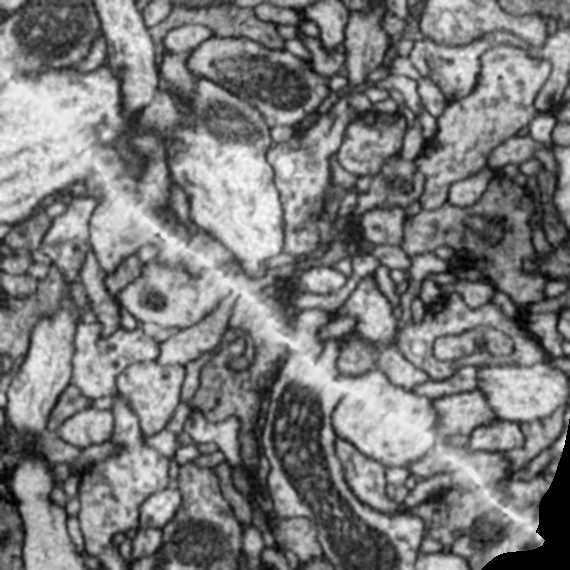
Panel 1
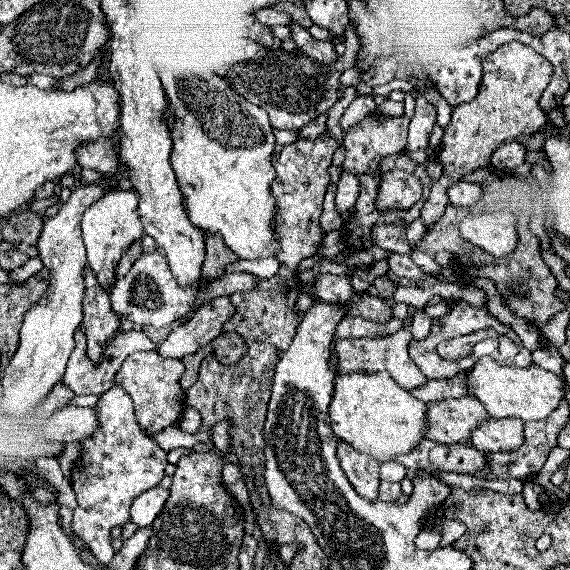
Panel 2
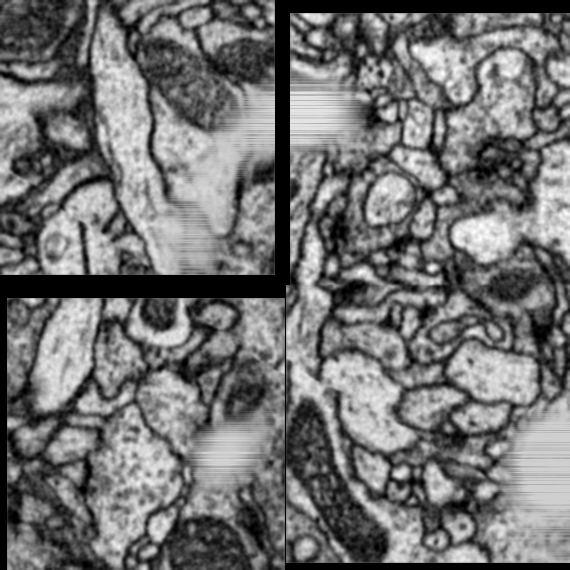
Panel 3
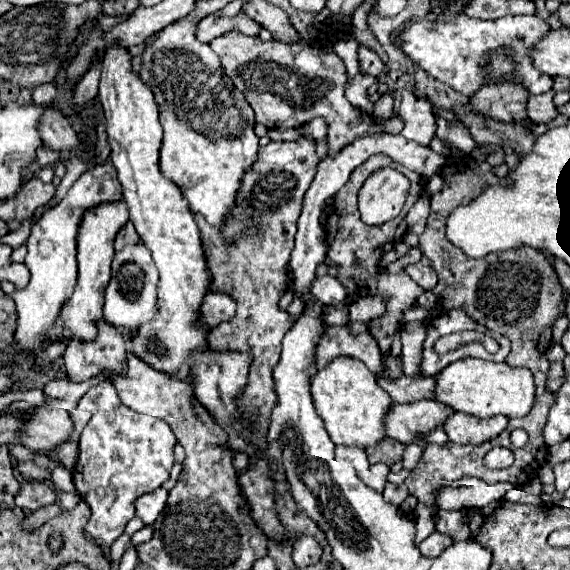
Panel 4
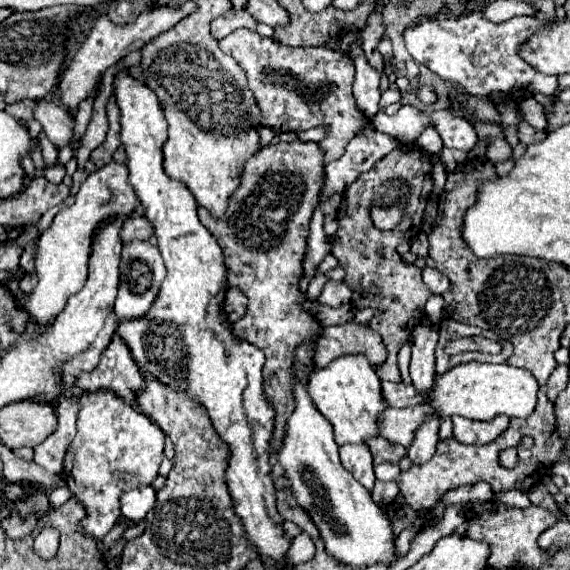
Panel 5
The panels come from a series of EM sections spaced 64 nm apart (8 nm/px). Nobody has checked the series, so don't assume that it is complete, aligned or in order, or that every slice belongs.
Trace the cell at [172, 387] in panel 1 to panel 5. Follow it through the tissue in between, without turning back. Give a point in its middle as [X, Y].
[186, 566]

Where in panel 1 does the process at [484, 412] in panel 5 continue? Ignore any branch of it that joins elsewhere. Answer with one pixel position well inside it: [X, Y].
[517, 394]

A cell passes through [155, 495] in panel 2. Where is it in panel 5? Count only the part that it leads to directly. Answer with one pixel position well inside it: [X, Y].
[136, 505]

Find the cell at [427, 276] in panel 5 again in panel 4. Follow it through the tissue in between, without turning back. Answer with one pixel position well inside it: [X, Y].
[425, 276]

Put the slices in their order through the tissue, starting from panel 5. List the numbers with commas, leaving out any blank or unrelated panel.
5, 4, 3, 2, 1

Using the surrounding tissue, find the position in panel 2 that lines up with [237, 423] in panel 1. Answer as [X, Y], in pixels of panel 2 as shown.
[232, 419]

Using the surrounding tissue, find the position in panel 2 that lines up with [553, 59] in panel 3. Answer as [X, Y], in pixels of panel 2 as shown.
[559, 53]

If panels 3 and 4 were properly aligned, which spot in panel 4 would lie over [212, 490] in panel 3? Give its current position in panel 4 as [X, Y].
[205, 473]

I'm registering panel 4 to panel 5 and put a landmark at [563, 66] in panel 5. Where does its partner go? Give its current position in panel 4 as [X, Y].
[554, 64]

